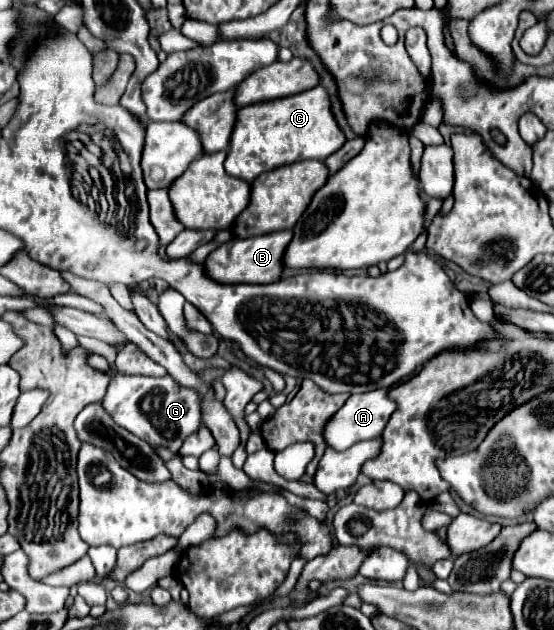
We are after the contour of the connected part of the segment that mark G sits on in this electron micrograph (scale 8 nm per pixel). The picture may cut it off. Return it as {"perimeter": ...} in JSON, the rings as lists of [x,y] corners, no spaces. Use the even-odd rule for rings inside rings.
{"perimeter":[[[111,362],[111,370],[115,372],[107,392],[101,400],[103,408],[111,418],[123,426],[125,430],[133,432],[141,440],[155,446],[165,446],[171,452],[177,452],[189,434],[195,434],[201,428],[201,410],[199,410],[199,396],[195,390],[183,390],[183,386],[175,386],[175,380],[165,378],[147,378],[147,376],[129,376],[117,370]]]}

